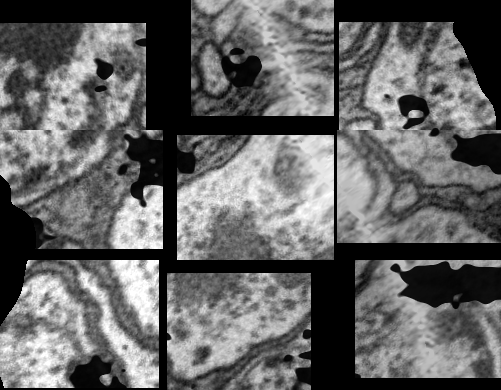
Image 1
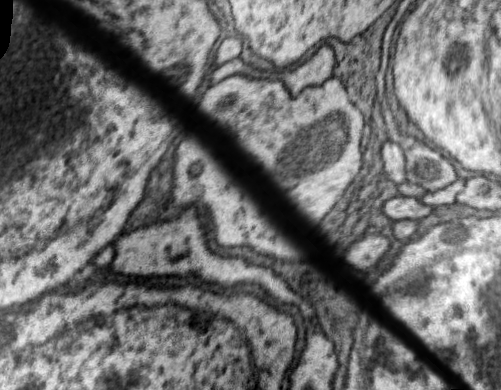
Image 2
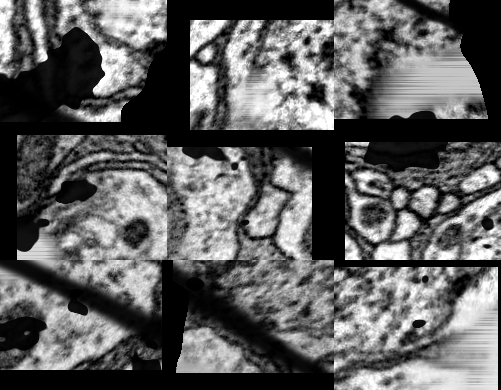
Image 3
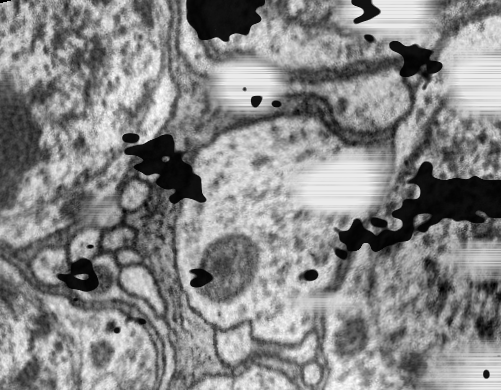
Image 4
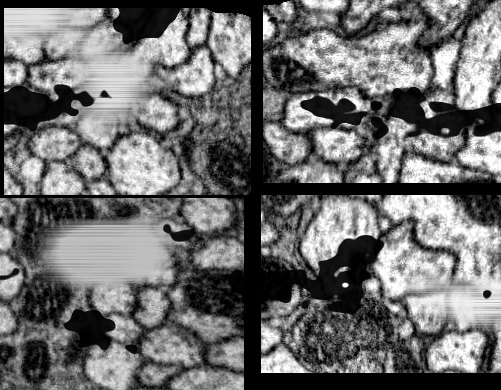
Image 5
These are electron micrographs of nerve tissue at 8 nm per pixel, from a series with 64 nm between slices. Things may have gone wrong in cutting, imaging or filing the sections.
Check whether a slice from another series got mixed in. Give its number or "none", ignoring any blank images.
5

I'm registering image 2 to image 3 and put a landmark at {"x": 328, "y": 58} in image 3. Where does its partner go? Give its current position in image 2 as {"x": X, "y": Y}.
{"x": 112, "y": 386}

